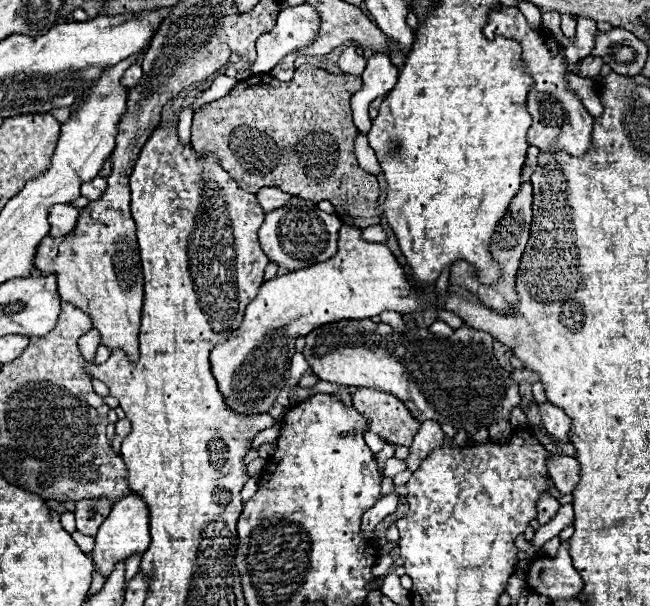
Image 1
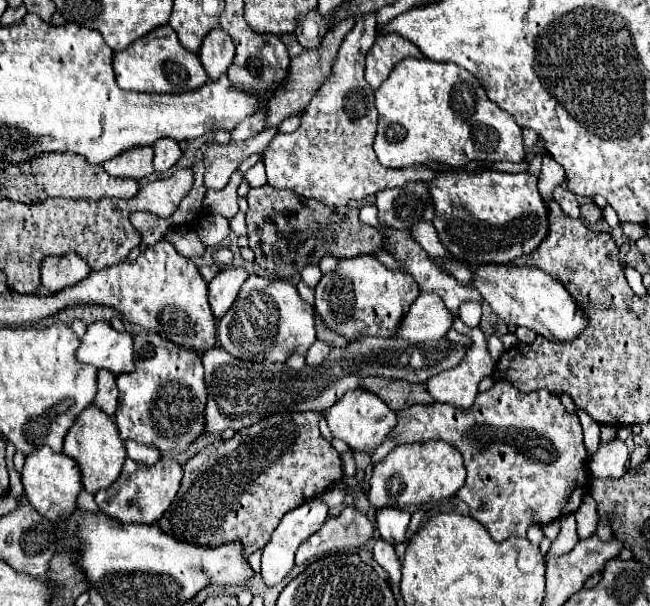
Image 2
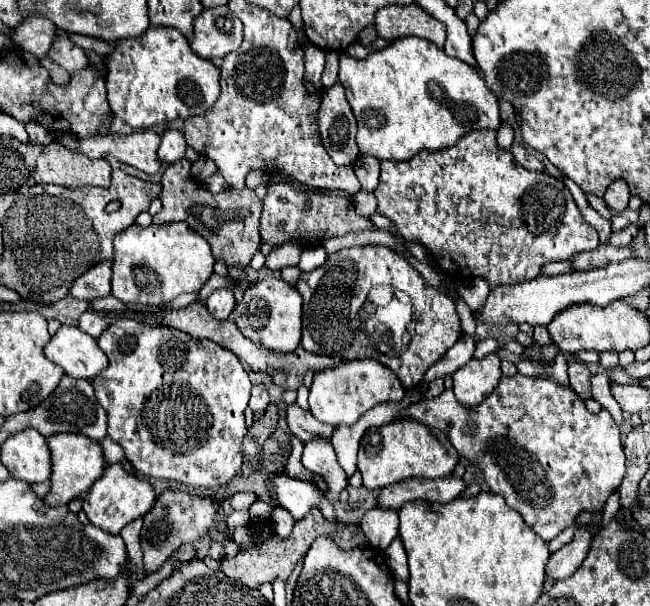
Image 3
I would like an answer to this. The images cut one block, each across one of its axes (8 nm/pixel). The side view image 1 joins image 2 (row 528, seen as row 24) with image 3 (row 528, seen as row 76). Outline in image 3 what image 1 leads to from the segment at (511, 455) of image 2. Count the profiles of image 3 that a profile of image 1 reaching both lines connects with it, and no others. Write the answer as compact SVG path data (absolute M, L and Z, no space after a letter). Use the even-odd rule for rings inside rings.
M522 374L512 378L504 376L492 396L478 406L464 406L454 398L452 390L444 390L436 398L424 398L418 404L402 410L398 418L414 418L430 428L440 428L446 432L458 454L482 468L490 492L502 494L506 504L520 512L524 522L544 542L550 542L564 528L574 524L578 514L602 510L608 496L618 490L626 472L620 428L608 410L590 414L584 406L584 400L572 388L560 386L552 378Z

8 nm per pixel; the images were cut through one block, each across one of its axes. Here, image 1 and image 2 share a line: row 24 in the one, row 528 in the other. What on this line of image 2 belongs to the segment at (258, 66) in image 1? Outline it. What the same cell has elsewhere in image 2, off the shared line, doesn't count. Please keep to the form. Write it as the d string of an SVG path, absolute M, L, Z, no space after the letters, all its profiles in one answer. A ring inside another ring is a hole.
M306 500L302 506L290 510L284 514L284 518L280 520L278 528L272 532L270 540L266 542L266 546L262 548L262 578L268 586L278 584L294 566L294 554L298 550L298 546L310 538L314 532L318 532L318 528L322 528L324 520L328 516L328 506L322 504L320 500Z

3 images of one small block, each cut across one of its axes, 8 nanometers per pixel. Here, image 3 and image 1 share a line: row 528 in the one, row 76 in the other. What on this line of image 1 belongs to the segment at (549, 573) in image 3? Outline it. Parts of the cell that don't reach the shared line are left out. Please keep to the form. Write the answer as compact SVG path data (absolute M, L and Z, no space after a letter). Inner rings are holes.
M586 56L582 62L580 62L580 70L578 70L578 76L582 78L596 78L600 74L600 68L602 68L602 58L600 56Z

